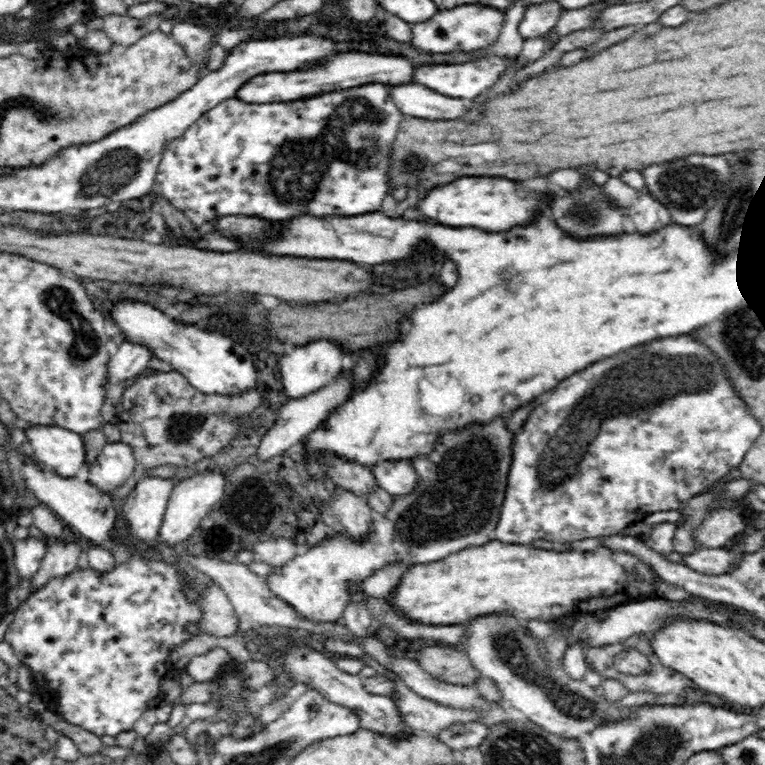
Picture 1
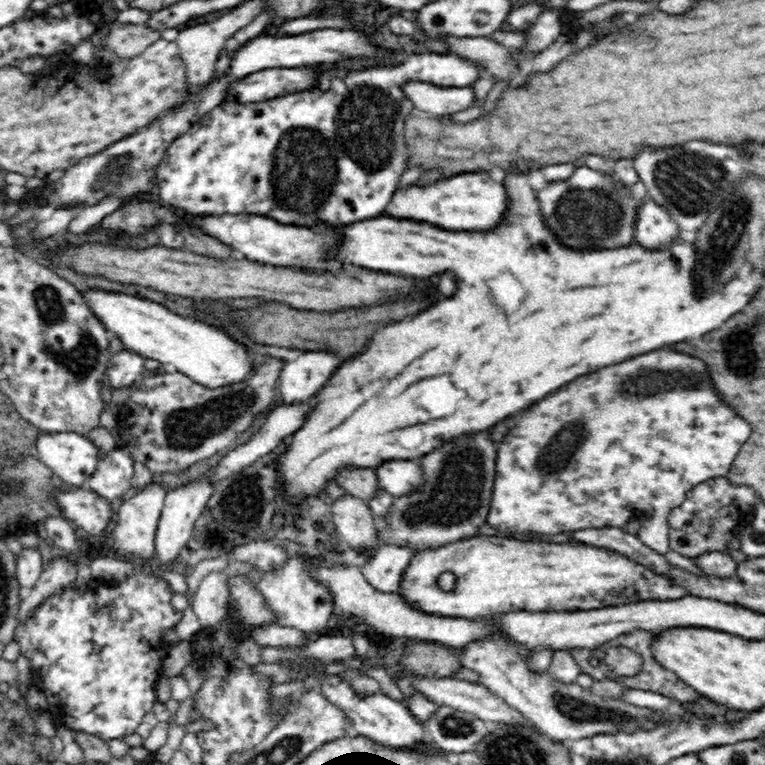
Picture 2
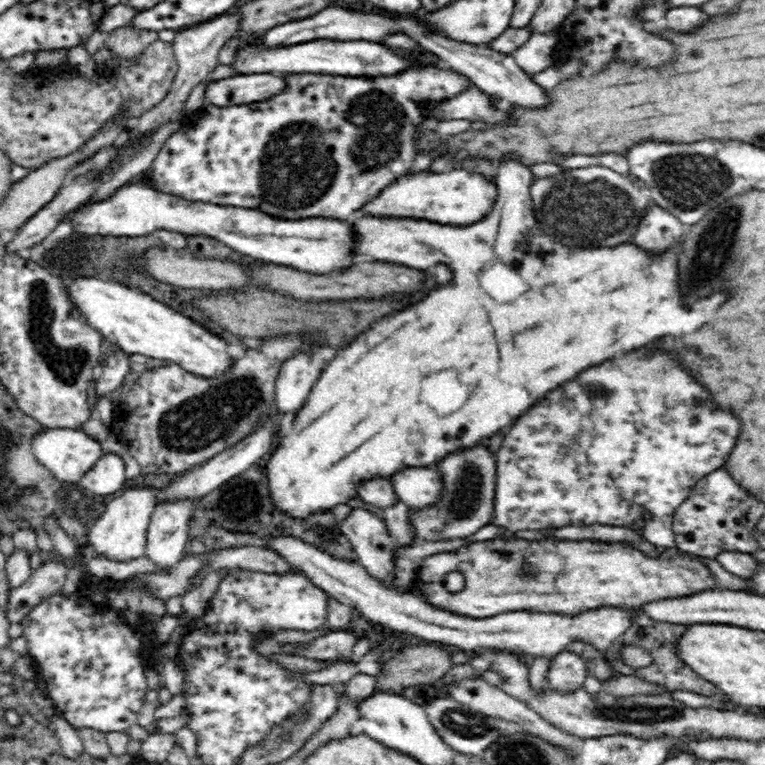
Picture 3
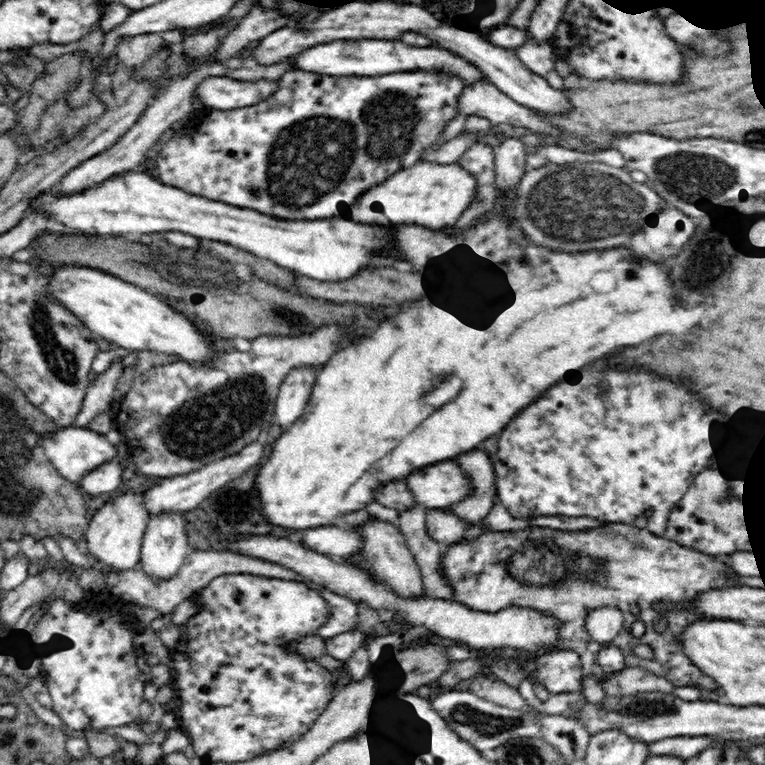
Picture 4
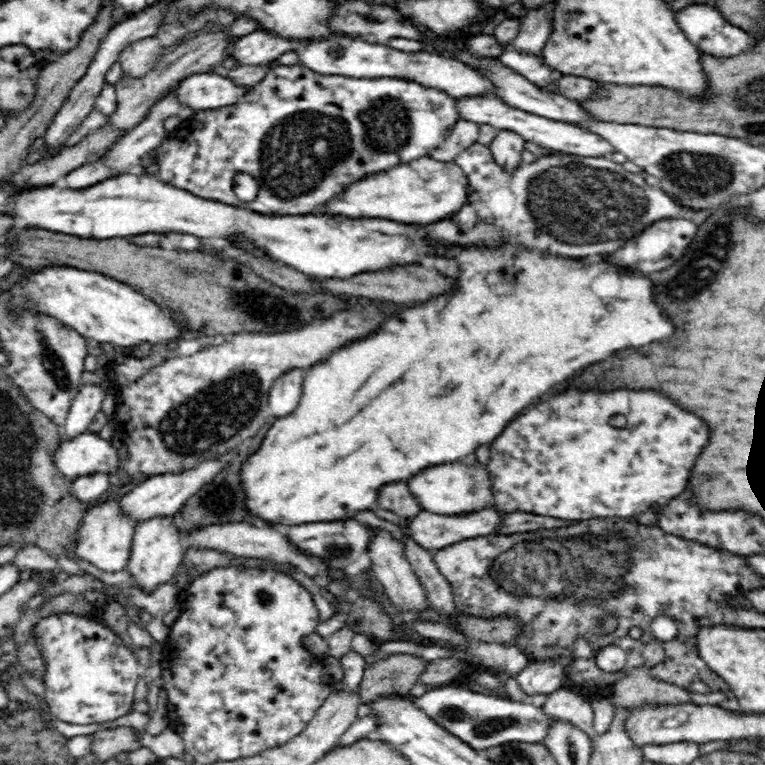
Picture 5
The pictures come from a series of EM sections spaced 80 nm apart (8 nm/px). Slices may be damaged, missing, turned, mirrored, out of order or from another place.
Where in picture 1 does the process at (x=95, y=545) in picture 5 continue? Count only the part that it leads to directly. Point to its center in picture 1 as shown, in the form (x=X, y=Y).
(x=147, y=503)

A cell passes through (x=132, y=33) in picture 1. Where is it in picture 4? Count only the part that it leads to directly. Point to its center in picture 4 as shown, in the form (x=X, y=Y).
(x=133, y=51)

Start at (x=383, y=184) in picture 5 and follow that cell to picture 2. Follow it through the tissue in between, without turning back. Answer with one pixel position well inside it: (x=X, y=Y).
(x=470, y=202)

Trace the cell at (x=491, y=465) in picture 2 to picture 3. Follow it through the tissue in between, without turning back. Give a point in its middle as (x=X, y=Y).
(x=468, y=498)

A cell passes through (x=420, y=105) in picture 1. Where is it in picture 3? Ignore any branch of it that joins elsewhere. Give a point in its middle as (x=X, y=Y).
(x=473, y=105)

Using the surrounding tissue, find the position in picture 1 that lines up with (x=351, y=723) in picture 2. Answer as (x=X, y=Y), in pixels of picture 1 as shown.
(x=354, y=719)

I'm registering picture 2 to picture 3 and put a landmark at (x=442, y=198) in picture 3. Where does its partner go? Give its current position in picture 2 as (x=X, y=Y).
(x=445, y=201)

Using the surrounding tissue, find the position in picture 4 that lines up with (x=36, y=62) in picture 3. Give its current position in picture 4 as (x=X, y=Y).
(x=35, y=58)

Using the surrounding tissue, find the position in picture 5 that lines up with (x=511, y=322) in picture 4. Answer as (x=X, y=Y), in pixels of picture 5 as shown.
(x=521, y=321)

